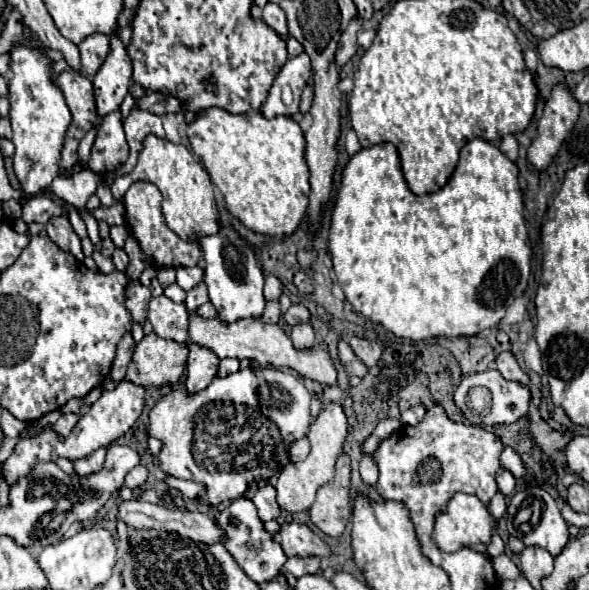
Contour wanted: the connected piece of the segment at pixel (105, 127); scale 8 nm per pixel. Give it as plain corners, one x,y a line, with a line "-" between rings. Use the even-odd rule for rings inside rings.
111,112
103,118
87,168
115,170
115,166
123,164
125,160
127,160
127,142
125,142
125,132
121,126
121,116
119,112

